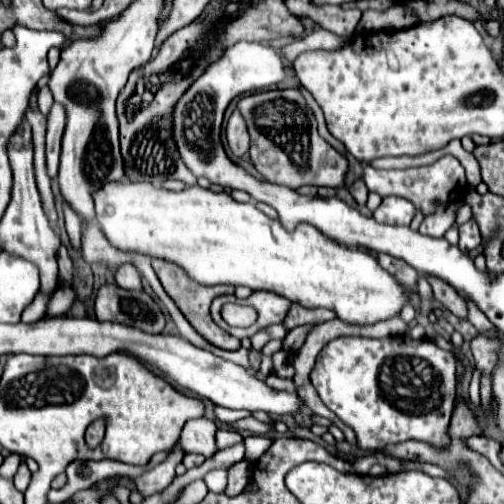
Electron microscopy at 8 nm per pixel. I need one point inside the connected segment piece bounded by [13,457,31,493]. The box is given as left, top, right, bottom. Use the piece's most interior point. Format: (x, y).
(22, 478)

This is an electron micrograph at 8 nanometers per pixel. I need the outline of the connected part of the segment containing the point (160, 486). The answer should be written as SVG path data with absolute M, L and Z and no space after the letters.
M173 449L165 461L161 461L155 469L143 473L141 477L133 479L139 487L139 491L143 493L143 497L149 497L157 491L163 491L173 479L175 479L175 465L183 459L183 451L181 449Z

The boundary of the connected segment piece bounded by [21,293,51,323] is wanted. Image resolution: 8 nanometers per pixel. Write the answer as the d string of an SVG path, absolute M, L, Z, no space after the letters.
M37 293L37 297L33 299L33 303L23 311L21 321L25 321L25 323L33 323L33 321L43 319L43 317L45 317L45 305L47 305L49 297L51 297L51 295L41 295L41 293Z

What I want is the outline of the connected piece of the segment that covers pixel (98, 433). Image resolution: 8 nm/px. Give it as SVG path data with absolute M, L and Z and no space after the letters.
M97 419L93 421L89 427L87 427L87 433L85 433L85 443L99 443L105 435L105 421L103 419Z

